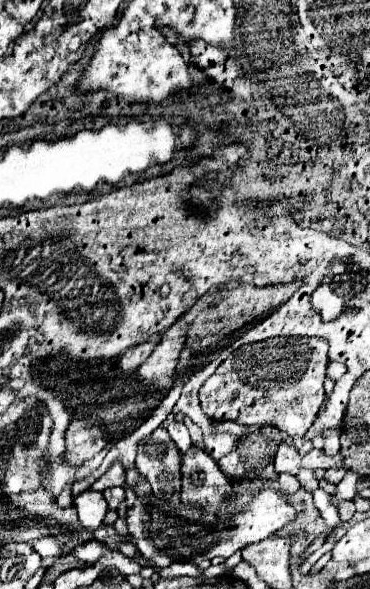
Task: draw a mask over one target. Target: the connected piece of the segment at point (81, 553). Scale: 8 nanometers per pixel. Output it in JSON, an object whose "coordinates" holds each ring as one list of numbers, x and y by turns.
{"coordinates":[[88,542,88,544,84,544,84,546,80,546,80,548,76,548,74,552,72,552,72,556,76,556,76,558,80,558,82,562,86,562,86,564,96,564,98,562,98,558,100,558,100,554,106,550,108,546,104,546,104,544,100,544,100,542]]}

